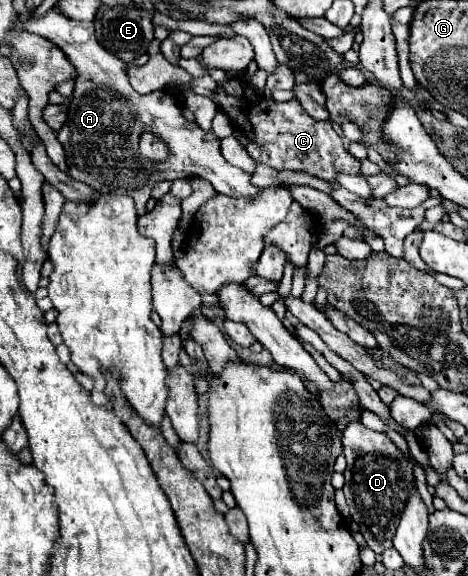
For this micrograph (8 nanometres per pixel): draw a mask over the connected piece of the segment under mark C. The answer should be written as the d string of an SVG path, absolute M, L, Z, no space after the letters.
M246 79L220 81L212 101L216 103L218 111L222 111L230 119L232 127L244 133L244 137L248 139L246 151L250 153L254 161L266 163L268 167L276 171L282 171L282 169L306 171L326 181L336 181L336 175L340 173L350 173L350 175L360 173L360 161L344 149L342 137L334 133L332 123L314 121L300 107L298 101L276 103L272 99L266 99L262 93L254 91L250 81Z

